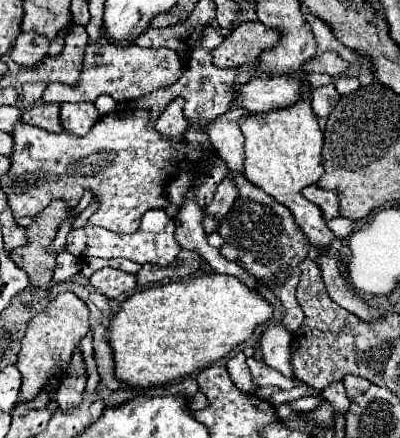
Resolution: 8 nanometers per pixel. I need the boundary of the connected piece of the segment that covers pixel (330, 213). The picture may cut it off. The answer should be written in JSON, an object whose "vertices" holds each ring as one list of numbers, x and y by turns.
{"vertices":[[309,185,303,189,303,195,323,211,325,219,339,217,339,193,335,189,329,191,321,189,319,185]]}

